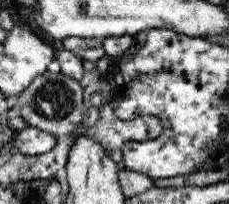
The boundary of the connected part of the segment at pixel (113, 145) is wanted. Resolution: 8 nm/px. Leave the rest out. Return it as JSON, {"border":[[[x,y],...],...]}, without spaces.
{"border":[[[112,102],[103,104],[100,114],[96,114],[92,126],[85,133],[100,141],[100,147],[104,147],[110,159],[122,163],[124,144],[154,140],[164,132],[164,125],[158,116],[148,114],[142,114],[134,120],[120,120],[114,108]]]}

